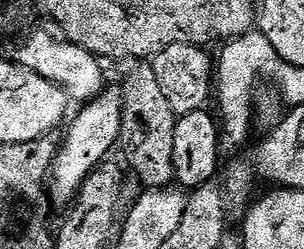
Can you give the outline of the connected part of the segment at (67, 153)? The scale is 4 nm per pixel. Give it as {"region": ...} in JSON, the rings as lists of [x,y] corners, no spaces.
{"region":[[[104,91],[93,101],[87,101],[82,109],[69,122],[70,130],[62,141],[57,158],[54,160],[48,178],[48,192],[51,202],[55,205],[70,204],[77,198],[79,190],[86,181],[88,174],[98,167],[112,149],[117,146],[122,136],[122,95],[121,92]]]}

